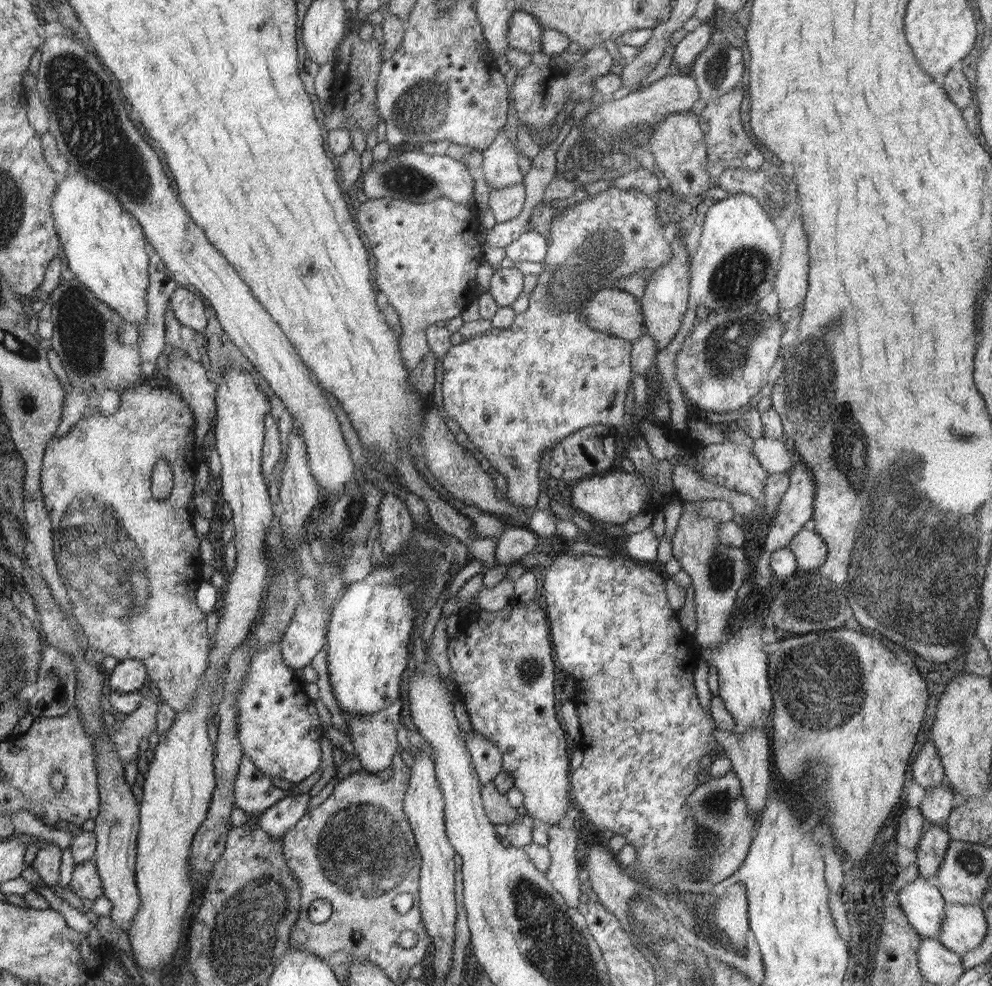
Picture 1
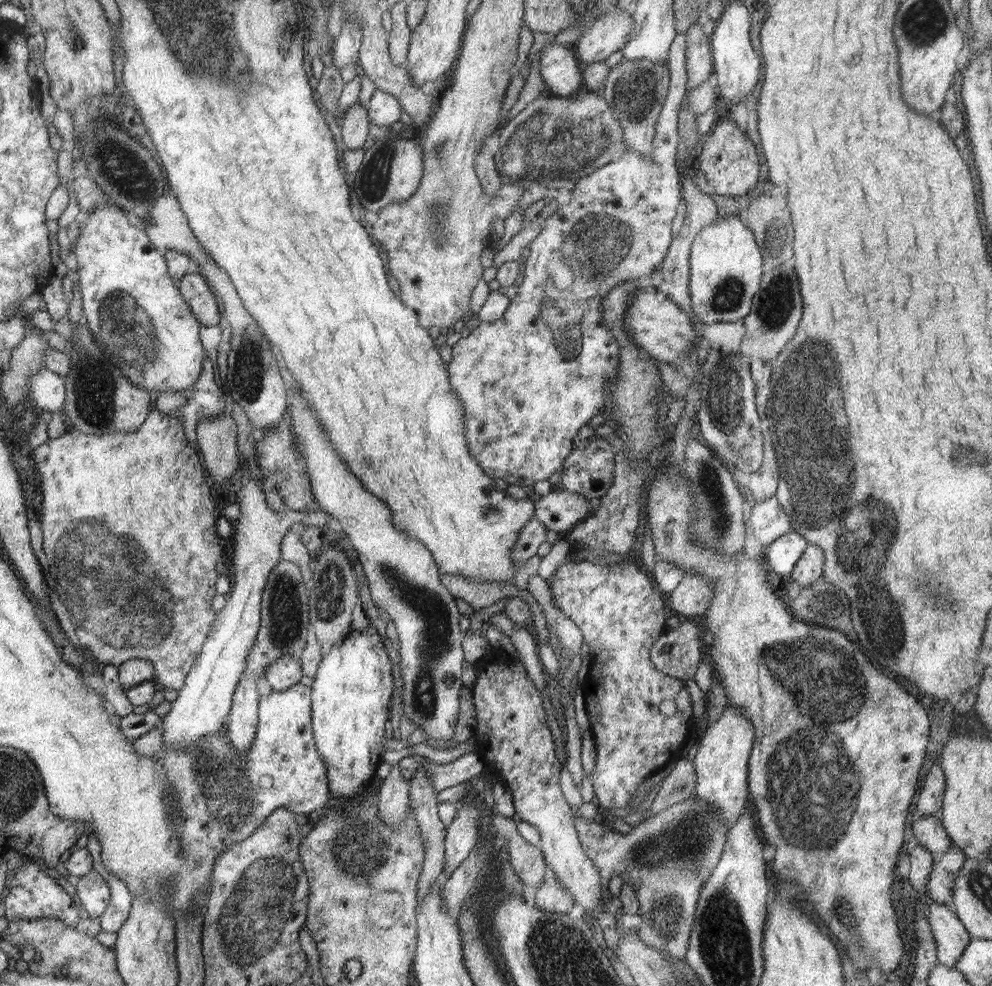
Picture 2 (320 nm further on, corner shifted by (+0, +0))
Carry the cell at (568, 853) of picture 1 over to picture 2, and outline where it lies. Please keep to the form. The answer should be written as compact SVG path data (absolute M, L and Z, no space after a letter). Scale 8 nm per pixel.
M555 875L538 887L534 902L540 911L561 914L569 914L575 904L573 896L561 885Z

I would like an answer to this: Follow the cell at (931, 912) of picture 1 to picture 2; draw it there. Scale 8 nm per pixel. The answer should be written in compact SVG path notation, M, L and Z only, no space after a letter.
M932 900L928 902L930 905L926 916L936 941L938 962L948 968L955 968L971 936L953 909Z

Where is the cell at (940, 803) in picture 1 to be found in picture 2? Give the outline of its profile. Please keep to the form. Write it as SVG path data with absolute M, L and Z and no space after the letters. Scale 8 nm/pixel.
M940 814L930 815L930 817L917 815L912 822L914 836L920 845L930 852L935 861L940 860L942 855L946 855L953 846L940 819Z

